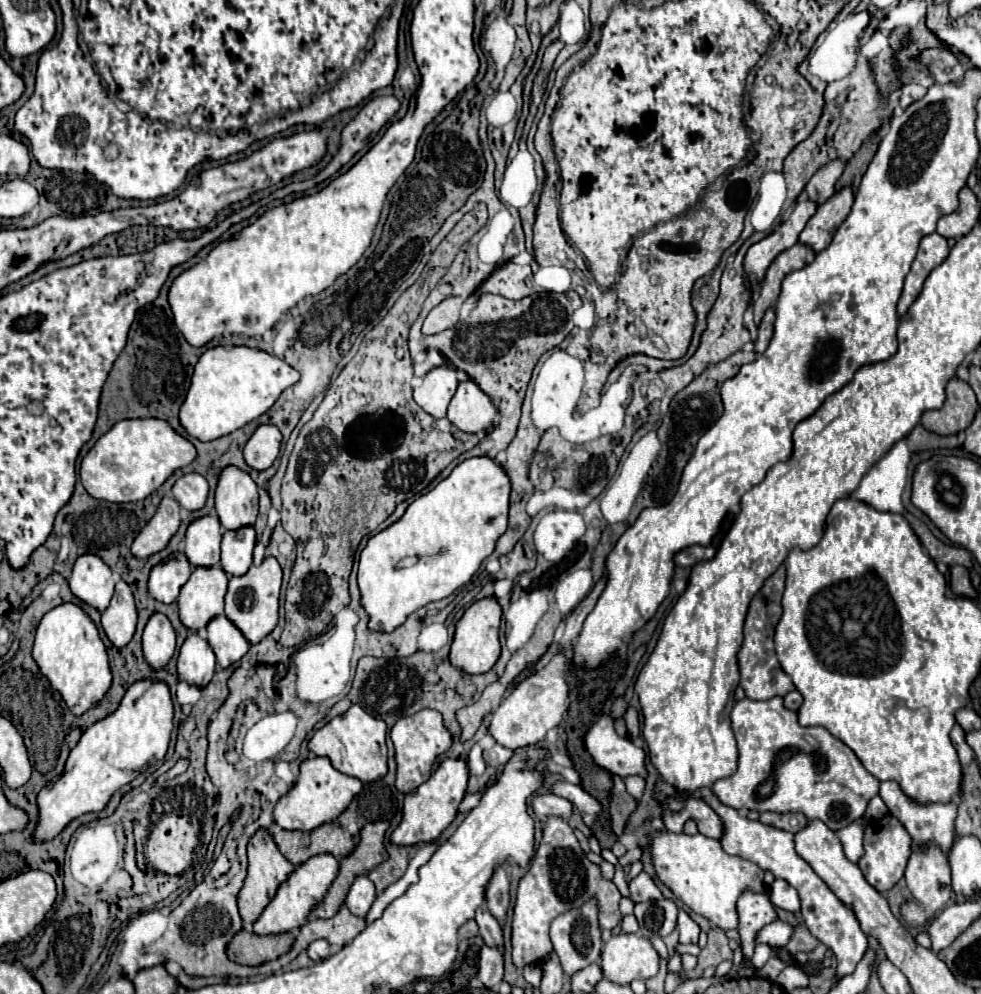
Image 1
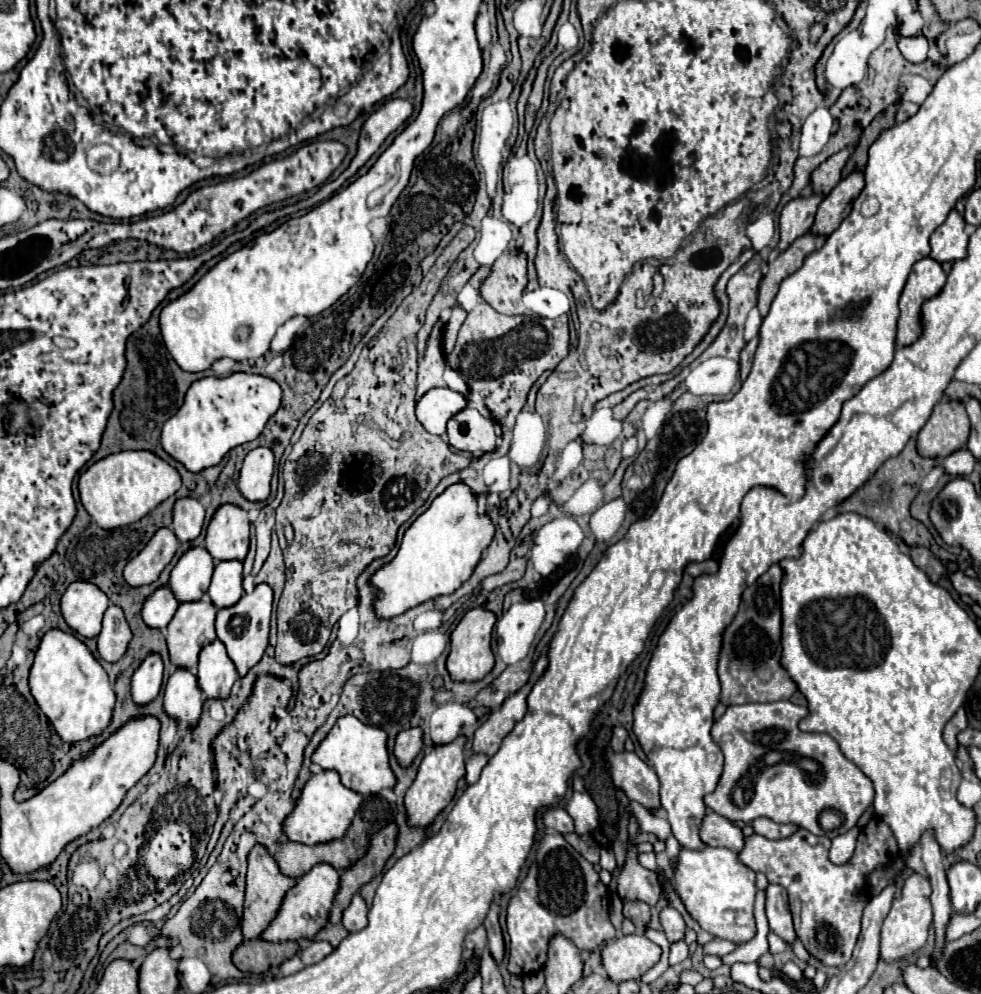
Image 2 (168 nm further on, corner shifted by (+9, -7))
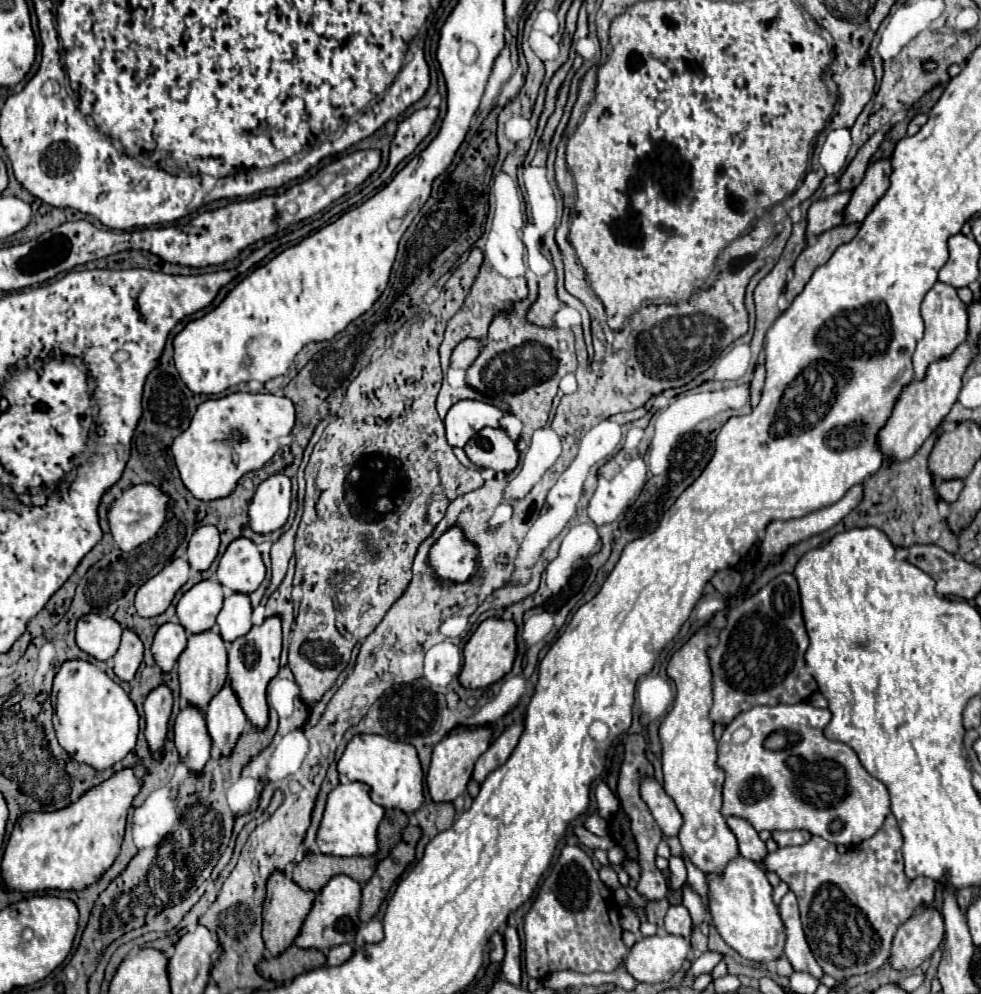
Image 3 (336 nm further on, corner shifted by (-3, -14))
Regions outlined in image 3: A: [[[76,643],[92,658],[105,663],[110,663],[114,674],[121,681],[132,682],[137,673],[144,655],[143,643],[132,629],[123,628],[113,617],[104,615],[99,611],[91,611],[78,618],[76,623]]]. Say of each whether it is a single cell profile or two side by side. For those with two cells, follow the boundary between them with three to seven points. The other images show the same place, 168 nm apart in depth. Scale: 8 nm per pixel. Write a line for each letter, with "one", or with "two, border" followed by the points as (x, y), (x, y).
A: two, border (123, 628), (120, 633), (119, 645), (113, 654), (111, 662)

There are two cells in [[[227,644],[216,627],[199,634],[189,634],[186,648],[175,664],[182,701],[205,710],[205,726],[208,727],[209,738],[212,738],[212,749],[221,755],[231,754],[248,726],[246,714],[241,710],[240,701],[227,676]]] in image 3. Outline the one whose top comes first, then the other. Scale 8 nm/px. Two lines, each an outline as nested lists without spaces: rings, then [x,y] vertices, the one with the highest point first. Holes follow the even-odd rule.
[[[217,628],[189,634],[187,645],[175,664],[179,676],[180,696],[187,704],[196,705],[205,710],[208,702],[220,691],[227,676],[227,642],[221,638]]]
[[[226,678],[220,691],[208,702],[205,726],[208,727],[209,738],[212,738],[214,753],[221,755],[231,754],[241,733],[247,728],[246,714],[241,710],[229,678]]]

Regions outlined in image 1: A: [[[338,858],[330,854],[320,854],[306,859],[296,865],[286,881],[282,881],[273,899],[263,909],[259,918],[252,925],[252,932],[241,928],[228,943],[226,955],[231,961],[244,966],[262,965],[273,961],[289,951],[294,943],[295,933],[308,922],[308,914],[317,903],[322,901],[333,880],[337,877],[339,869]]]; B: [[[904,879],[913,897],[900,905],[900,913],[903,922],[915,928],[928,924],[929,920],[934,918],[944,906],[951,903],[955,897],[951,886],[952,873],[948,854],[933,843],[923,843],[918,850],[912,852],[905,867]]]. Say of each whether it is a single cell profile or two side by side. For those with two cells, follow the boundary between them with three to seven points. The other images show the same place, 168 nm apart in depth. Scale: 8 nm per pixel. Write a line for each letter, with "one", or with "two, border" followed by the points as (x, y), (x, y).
A: two, border (252, 932), (261, 935), (286, 931), (292, 932)
B: one

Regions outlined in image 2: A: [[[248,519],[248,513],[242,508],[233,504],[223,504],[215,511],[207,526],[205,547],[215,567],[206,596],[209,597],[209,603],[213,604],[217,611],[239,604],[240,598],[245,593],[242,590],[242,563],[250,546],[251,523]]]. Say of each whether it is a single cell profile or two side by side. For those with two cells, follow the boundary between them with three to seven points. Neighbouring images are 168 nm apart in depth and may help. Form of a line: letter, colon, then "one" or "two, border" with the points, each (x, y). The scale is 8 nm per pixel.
A: two, border (241, 563), (235, 559), (229, 559), (215, 565)

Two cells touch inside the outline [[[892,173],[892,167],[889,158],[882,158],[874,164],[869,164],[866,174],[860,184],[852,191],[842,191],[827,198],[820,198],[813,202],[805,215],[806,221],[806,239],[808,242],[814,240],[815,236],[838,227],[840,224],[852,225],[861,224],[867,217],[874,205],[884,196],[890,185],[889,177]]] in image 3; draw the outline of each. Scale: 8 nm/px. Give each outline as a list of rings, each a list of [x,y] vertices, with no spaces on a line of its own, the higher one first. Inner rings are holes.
[[[889,158],[869,164],[860,184],[851,191],[850,201],[843,211],[843,224],[861,224],[890,185],[892,167]]]
[[[842,191],[827,198],[813,202],[805,215],[806,239],[814,240],[815,236],[843,224],[843,211],[850,201],[851,191]]]

